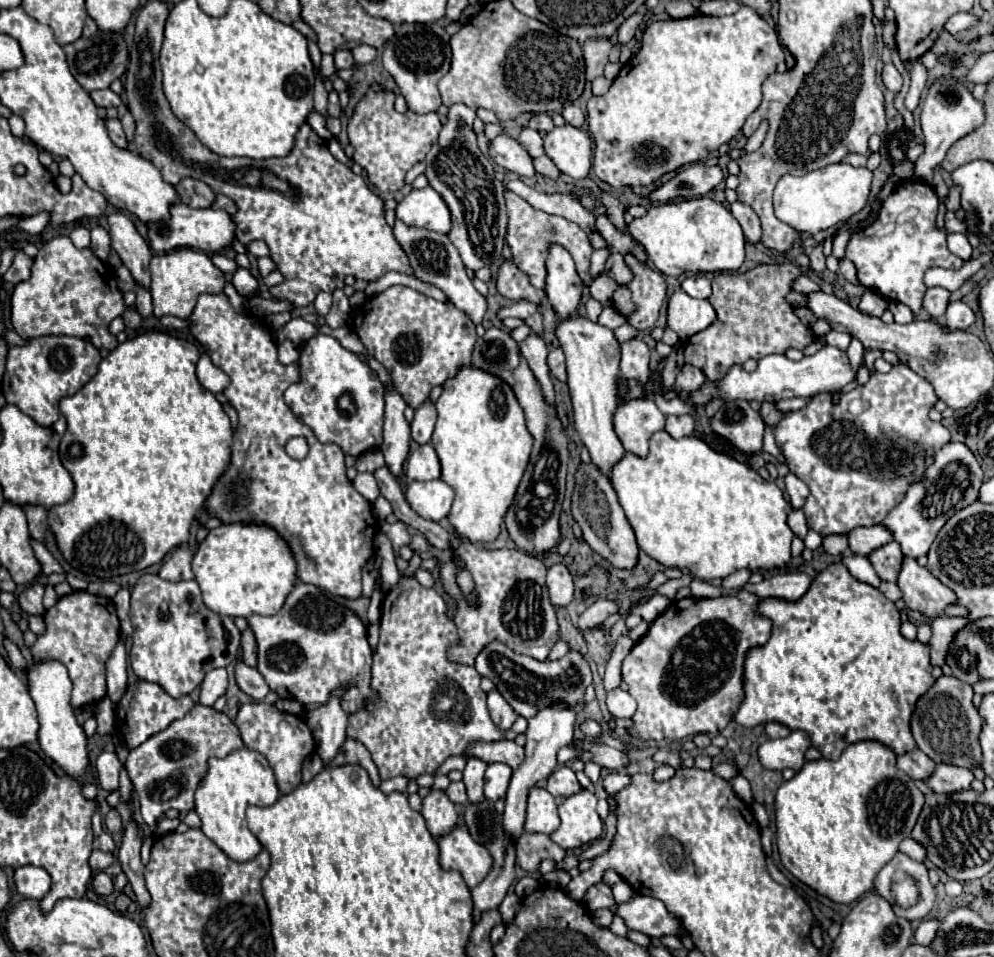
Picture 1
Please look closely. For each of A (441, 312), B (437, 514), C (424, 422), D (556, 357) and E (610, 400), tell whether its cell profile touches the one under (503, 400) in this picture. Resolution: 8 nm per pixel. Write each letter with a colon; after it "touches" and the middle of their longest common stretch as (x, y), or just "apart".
A: touches (456, 374)
B: touches (453, 492)
C: touches (435, 421)
D: apart
E: apart

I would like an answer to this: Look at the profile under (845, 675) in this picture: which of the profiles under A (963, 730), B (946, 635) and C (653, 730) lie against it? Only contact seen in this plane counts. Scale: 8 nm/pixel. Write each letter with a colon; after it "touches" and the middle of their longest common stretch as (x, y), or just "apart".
A: touches (913, 711)
B: touches (929, 655)
C: touches (748, 650)

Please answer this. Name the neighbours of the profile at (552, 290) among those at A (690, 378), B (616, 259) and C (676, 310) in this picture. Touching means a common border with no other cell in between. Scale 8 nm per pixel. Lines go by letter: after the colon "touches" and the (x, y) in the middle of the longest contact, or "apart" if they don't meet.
A: apart
B: apart
C: apart

